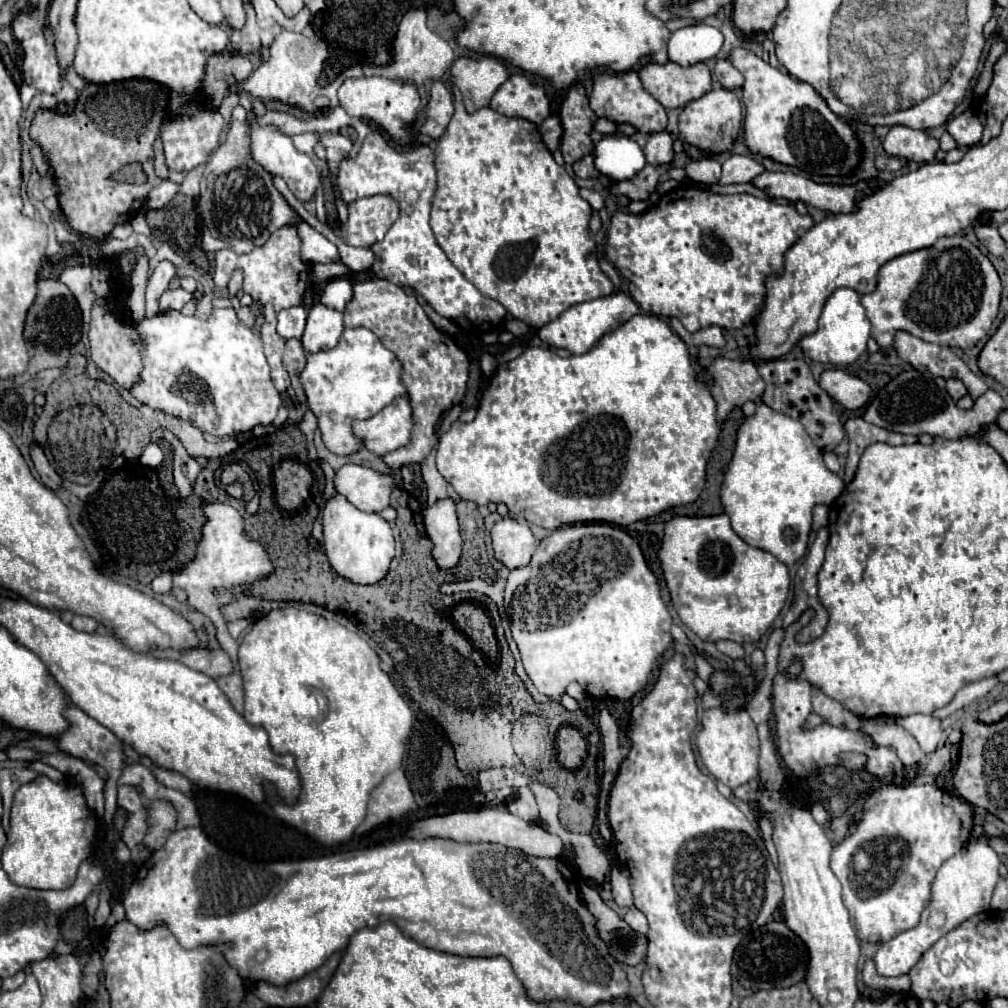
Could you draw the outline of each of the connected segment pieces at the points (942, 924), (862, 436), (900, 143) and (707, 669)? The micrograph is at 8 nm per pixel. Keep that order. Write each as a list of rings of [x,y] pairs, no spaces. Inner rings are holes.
[[[982,836],[976,842],[970,842],[960,850],[956,856],[952,856],[944,866],[938,870],[934,882],[932,882],[932,900],[924,908],[922,918],[918,926],[904,930],[896,934],[892,940],[882,942],[876,956],[874,964],[880,976],[904,976],[910,972],[910,968],[920,960],[920,956],[944,934],[948,934],[952,928],[958,928],[962,922],[968,918],[990,910],[990,900],[994,886],[998,882],[998,866],[1000,860],[996,852],[988,846],[986,836]]]
[[[852,418],[846,422],[846,432],[848,432],[848,444],[850,444],[850,452],[848,452],[848,462],[846,462],[846,474],[844,474],[844,482],[850,482],[854,478],[854,472],[858,468],[860,456],[862,452],[876,442],[884,442],[884,444],[914,444],[918,438],[916,436],[904,436],[904,434],[896,434],[878,426],[872,426],[868,422],[864,422],[862,418]]]
[[[892,126],[882,142],[886,154],[906,158],[918,164],[932,162],[938,152],[938,140],[924,130],[912,130],[908,126]]]
[[[696,656],[696,670],[698,670],[698,676],[700,676],[706,684],[710,684],[710,678],[712,678],[714,670],[712,670],[712,666],[710,666],[704,658],[700,658],[700,656]]]

